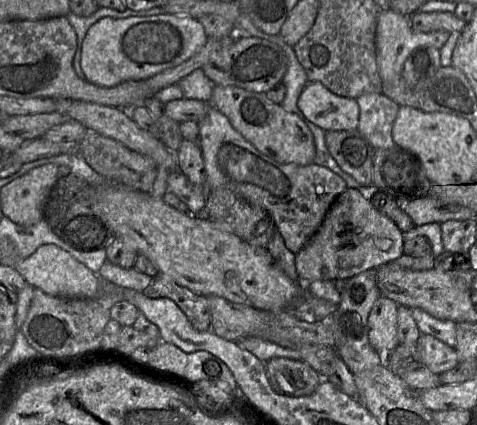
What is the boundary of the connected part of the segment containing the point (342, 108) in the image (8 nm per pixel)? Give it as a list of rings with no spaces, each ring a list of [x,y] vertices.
[[[308,82],[297,106],[306,119],[325,131],[357,130],[359,106],[356,100],[332,93],[321,82]]]

